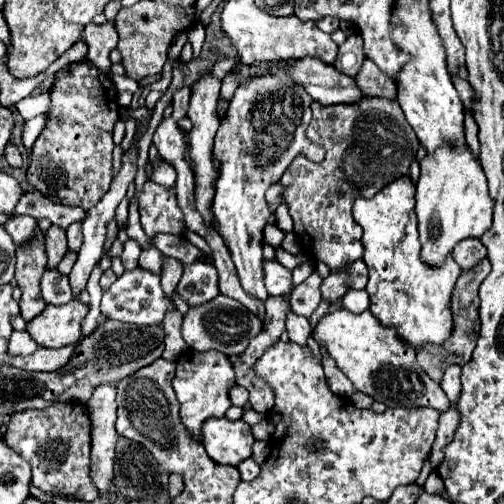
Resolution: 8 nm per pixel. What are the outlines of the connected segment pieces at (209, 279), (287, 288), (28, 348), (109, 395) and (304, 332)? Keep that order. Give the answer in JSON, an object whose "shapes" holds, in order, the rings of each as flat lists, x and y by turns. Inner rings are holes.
{"shapes":[[[198,260,190,266,184,266,182,278,178,284,178,292,190,306,202,304,220,294,216,280,218,276,216,276,214,264]],[[264,260,264,282,266,290,270,296,290,296,294,284,292,284,292,274,286,270,280,262,266,262]],[[12,332,8,340,8,354,10,356,28,356,36,352,36,342,26,332]],[[116,384,96,386,92,398,86,402,92,422,92,480,100,492,112,484,114,448,116,448]],[[288,310,286,312,286,332,288,332,288,336,290,336,292,342,296,342,300,346,306,346,306,340,312,334,312,328,310,328,308,318,298,316,292,310]]]}

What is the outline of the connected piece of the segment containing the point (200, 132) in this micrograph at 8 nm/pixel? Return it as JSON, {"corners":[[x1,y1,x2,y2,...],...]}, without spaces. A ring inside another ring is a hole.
{"corners":[[202,72,200,78,196,80,196,84,192,86,192,94,190,94,190,108,188,108,188,118,194,122,194,128,190,130,190,156,192,162,196,166,196,206,198,212,204,216,206,224,212,226,212,212,210,212,210,204,212,204,212,192,214,192,214,182,218,178,218,172,212,164,212,140,216,136,216,130,220,126,218,116,216,116,216,104,218,104,218,96,220,96,220,80,216,76,212,76,210,72]]}

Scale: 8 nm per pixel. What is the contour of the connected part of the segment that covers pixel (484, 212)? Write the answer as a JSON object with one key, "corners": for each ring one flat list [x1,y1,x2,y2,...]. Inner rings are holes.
{"corners":[[438,146,432,154,426,154,420,162,420,178,416,182,416,216,418,230,422,242,422,258,424,262,436,266,444,262,454,246,464,238,480,238,492,226,492,206,494,200,488,194,488,182,480,162,474,158,468,146]]}

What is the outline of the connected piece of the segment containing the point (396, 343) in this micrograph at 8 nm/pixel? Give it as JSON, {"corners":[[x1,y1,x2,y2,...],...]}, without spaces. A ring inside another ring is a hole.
{"corners":[[338,308,318,322,314,338,316,342,326,346,328,354,336,360,336,366,354,384,354,388,372,396,376,402,406,408,430,406,438,412,450,408,450,402,444,396,440,384,434,382,416,364,416,350,412,350,412,346,404,342,394,328,382,326,380,320,370,314,370,310,362,314,352,314,346,308]]}

